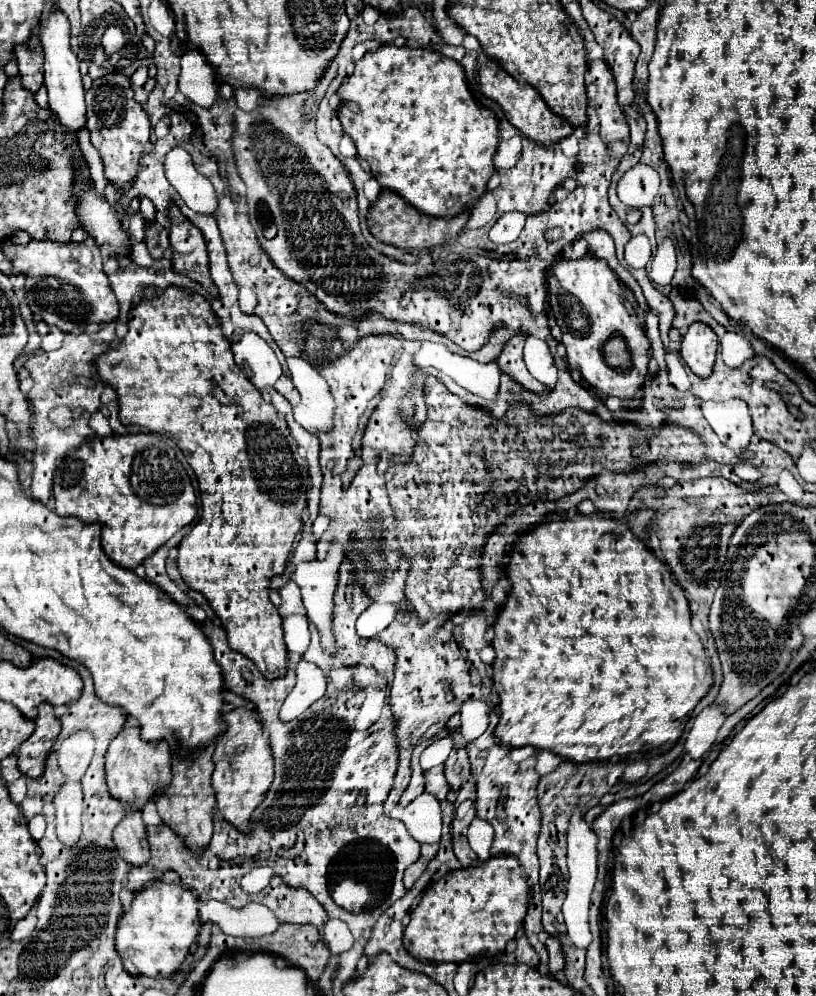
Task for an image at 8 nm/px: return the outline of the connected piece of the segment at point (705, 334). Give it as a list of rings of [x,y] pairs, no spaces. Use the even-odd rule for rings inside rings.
[[[692,324],[682,338],[682,360],[700,378],[708,378],[714,368],[718,336],[708,324]]]

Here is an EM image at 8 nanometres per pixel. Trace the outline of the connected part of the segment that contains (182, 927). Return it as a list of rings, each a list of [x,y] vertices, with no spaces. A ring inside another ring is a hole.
[[[152,882],[134,896],[130,910],[122,914],[116,932],[116,950],[122,958],[132,960],[142,976],[172,978],[186,960],[200,928],[198,900],[190,890],[180,884]]]

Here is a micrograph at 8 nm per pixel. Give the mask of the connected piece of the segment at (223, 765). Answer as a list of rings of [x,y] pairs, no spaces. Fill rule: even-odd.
[[[238,708],[224,714],[222,720],[226,722],[228,730],[218,738],[214,752],[216,770],[212,774],[212,786],[216,790],[216,804],[218,812],[228,824],[238,828],[242,834],[250,834],[250,816],[264,800],[274,778],[272,752],[266,744],[262,724],[256,720],[254,710]]]

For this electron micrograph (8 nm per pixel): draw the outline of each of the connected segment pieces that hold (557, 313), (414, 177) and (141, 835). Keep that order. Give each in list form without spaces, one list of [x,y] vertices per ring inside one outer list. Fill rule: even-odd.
[[[592,254],[580,260],[558,258],[548,270],[548,290],[554,318],[562,330],[562,342],[566,346],[570,368],[578,370],[590,386],[598,388],[608,396],[616,396],[622,400],[634,398],[634,394],[646,382],[650,342],[644,328],[640,326],[636,310],[626,300],[624,288],[614,276],[614,272],[608,268],[608,264]],[[614,336],[626,340],[632,358],[630,370],[612,368],[604,360],[602,344],[606,344]]]
[[[384,44],[378,52],[368,52],[356,62],[354,74],[342,84],[338,96],[344,102],[356,102],[360,106],[358,114],[344,106],[338,116],[344,132],[356,142],[358,156],[368,162],[372,176],[382,188],[394,190],[420,212],[440,218],[452,218],[466,212],[486,194],[486,184],[494,174],[494,154],[500,142],[498,120],[492,110],[474,99],[464,68],[458,62],[434,50]]]
[[[128,812],[126,818],[114,828],[114,844],[122,860],[132,866],[144,866],[150,860],[150,848],[140,812]]]

